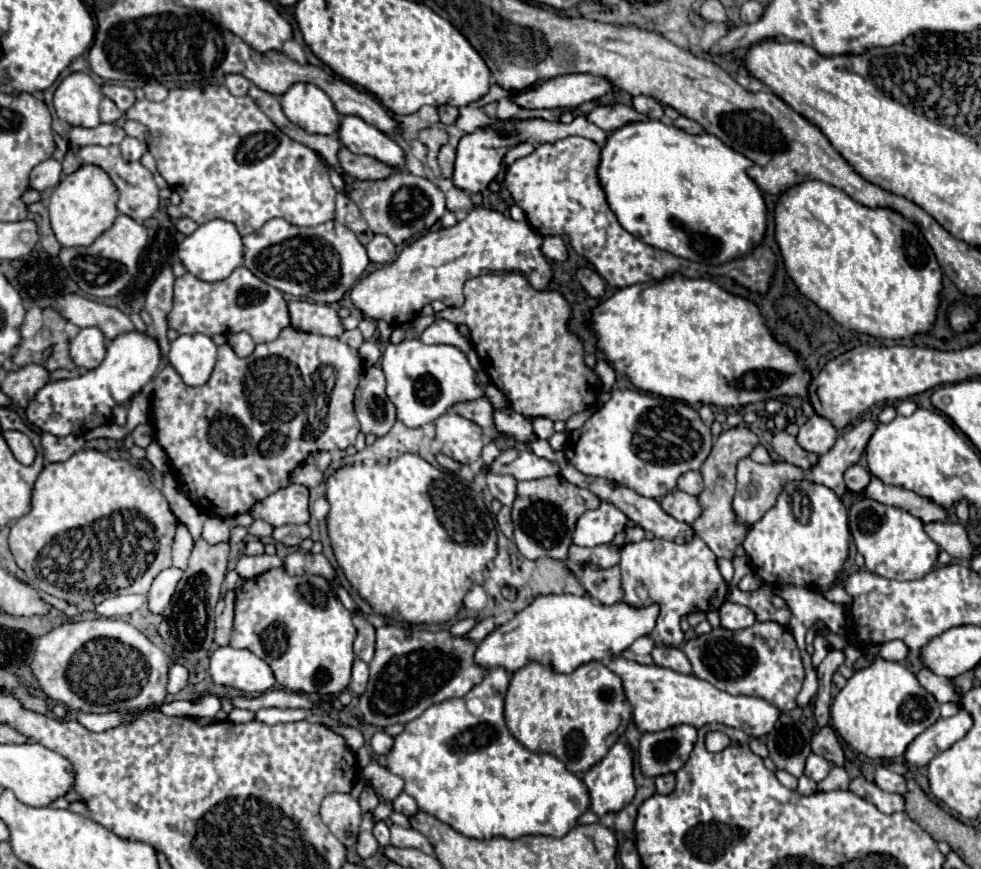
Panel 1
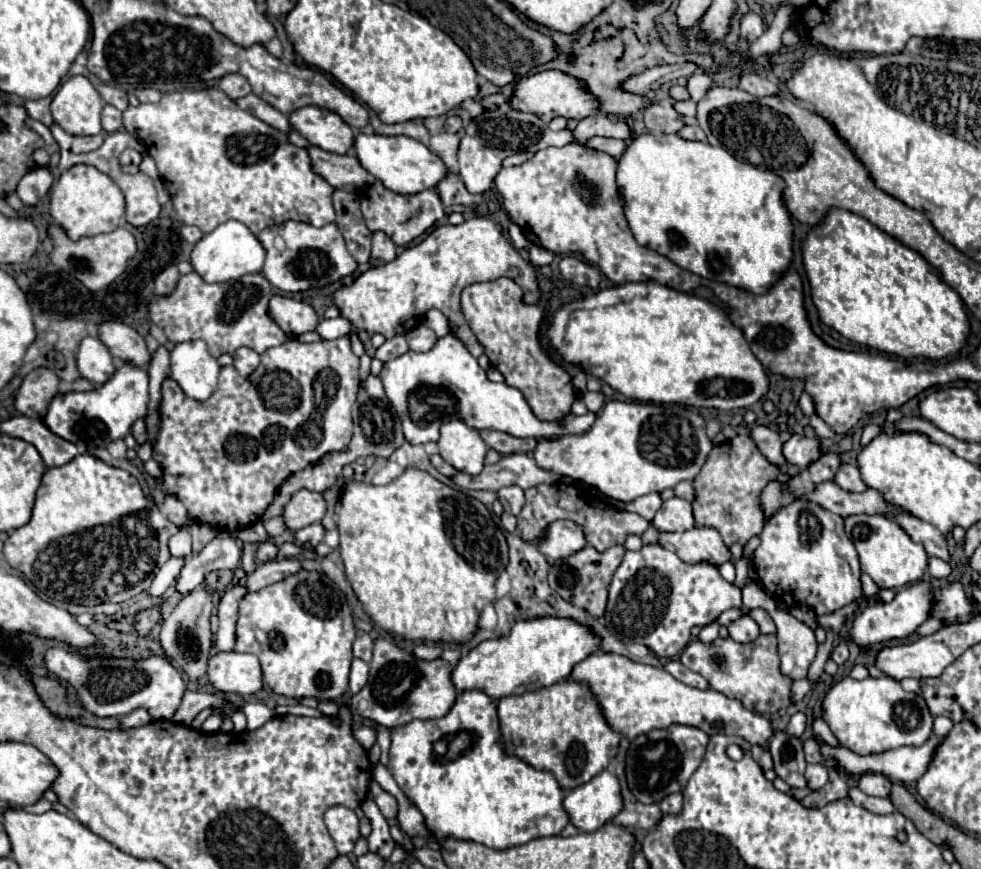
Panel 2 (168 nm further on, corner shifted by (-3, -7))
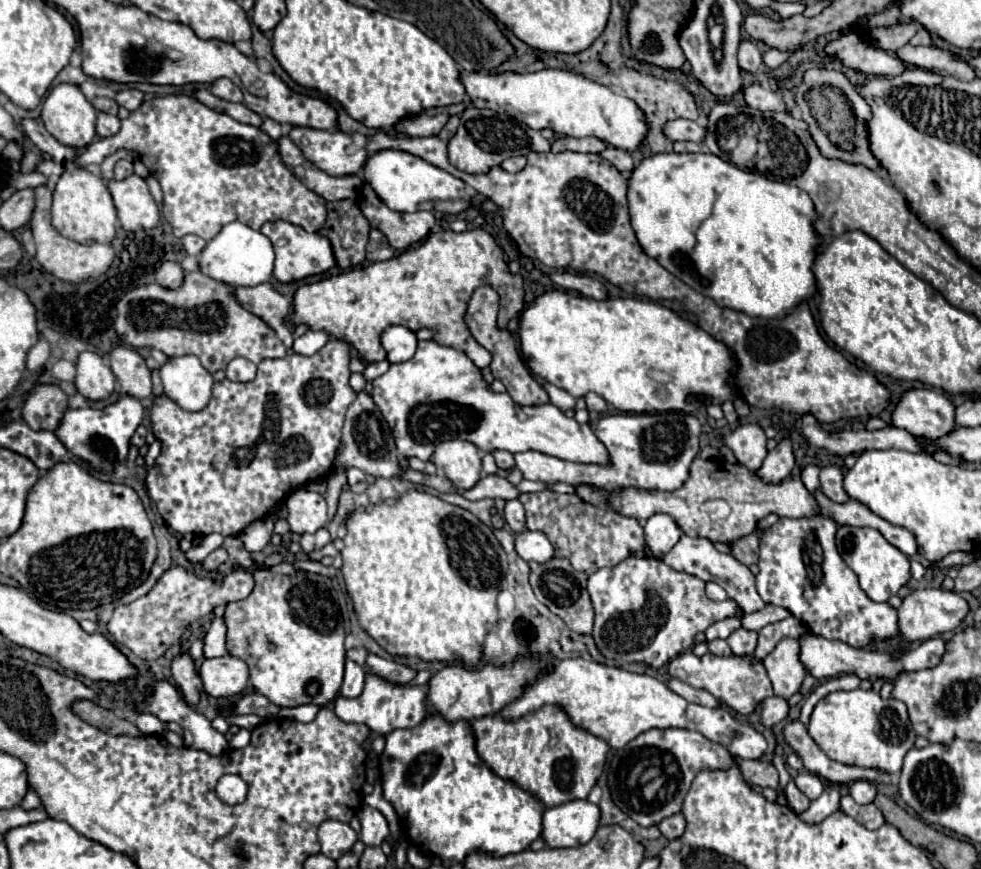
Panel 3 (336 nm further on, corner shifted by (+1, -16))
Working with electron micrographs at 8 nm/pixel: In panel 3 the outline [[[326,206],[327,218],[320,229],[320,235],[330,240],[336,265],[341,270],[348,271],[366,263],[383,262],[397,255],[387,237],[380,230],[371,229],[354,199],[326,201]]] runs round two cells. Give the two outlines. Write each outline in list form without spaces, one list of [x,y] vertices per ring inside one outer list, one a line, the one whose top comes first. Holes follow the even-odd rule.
[[[354,199],[326,201],[327,218],[320,235],[331,242],[336,265],[343,271],[366,264],[371,225]]]
[[[380,230],[370,231],[366,247],[366,263],[383,262],[397,255],[397,252],[389,245],[387,237]]]

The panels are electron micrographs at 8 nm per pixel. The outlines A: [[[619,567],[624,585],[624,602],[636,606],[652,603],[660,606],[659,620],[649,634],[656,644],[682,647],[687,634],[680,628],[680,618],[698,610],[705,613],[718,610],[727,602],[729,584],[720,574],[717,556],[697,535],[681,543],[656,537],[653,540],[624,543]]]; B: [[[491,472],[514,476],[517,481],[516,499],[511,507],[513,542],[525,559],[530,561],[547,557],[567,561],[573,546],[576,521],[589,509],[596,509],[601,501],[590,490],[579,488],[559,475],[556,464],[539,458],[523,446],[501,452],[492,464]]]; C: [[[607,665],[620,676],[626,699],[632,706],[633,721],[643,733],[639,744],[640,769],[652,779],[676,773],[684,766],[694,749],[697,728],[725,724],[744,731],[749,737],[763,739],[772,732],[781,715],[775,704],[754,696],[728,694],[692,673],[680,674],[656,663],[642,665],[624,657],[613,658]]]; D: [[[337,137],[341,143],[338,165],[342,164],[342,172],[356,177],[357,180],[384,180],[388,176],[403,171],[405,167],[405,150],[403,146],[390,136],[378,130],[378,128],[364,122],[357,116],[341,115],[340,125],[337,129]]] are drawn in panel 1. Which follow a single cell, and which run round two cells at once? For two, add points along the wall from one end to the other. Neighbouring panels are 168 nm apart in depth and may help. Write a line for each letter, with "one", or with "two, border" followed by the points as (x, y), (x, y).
A: one
B: two, border (558, 475), (547, 475), (536, 479), (517, 481)
C: two, border (696, 729), (691, 725), (682, 723), (660, 731), (643, 733)
D: two, border (342, 146), (347, 147), (354, 153), (373, 155), (399, 170)

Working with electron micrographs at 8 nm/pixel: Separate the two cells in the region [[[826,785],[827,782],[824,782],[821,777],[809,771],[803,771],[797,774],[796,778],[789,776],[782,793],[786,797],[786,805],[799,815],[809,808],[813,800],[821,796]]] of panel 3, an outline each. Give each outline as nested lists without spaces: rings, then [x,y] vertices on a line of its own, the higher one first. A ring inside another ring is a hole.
[[[803,771],[797,774],[794,780],[800,792],[803,792],[803,794],[812,801],[821,796],[827,785],[827,782],[824,782],[821,777],[815,776],[815,774],[809,771]]]
[[[789,776],[788,783],[785,785],[782,793],[784,797],[786,797],[786,805],[789,805],[797,815],[807,810],[811,805],[812,800],[809,800],[803,792],[800,792],[795,784],[793,776]]]

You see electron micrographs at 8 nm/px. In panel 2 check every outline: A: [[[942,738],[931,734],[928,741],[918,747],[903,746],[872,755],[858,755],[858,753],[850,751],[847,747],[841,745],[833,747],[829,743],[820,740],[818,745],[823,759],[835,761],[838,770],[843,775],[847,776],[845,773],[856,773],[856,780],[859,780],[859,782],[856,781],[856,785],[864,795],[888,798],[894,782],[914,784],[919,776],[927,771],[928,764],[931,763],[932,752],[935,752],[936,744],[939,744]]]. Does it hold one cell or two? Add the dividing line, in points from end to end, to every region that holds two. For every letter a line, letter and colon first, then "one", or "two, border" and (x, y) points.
A: two, border (857, 777), (863, 772), (878, 772), (884, 774), (893, 782)

